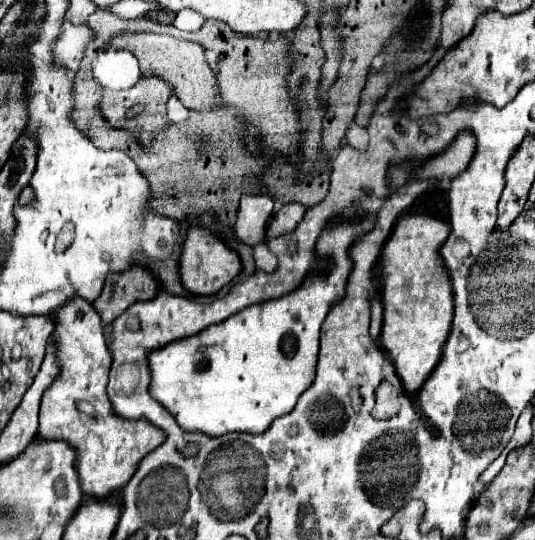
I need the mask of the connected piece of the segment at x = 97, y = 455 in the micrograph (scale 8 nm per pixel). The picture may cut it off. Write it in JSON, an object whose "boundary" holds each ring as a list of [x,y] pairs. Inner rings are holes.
{"boundary":[[[73,297],[47,315],[55,323],[51,341],[57,349],[59,375],[43,391],[37,437],[61,439],[75,447],[79,453],[77,469],[83,493],[93,499],[107,499],[113,491],[127,485],[139,461],[157,449],[165,437],[149,421],[129,421],[111,413],[111,403],[107,401],[107,365],[111,365],[111,353],[107,353],[103,323],[93,305],[81,297]],[[81,403],[89,403],[93,413],[83,413],[79,409]]]}

